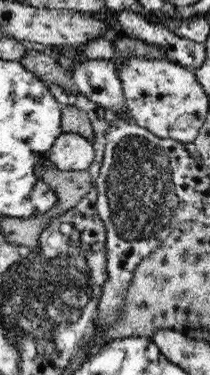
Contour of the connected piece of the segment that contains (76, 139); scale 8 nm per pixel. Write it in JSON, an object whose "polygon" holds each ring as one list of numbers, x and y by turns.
{"polygon":[[65,132,50,147,46,159,60,170,88,170,94,164,95,150,90,139,76,132]]}

